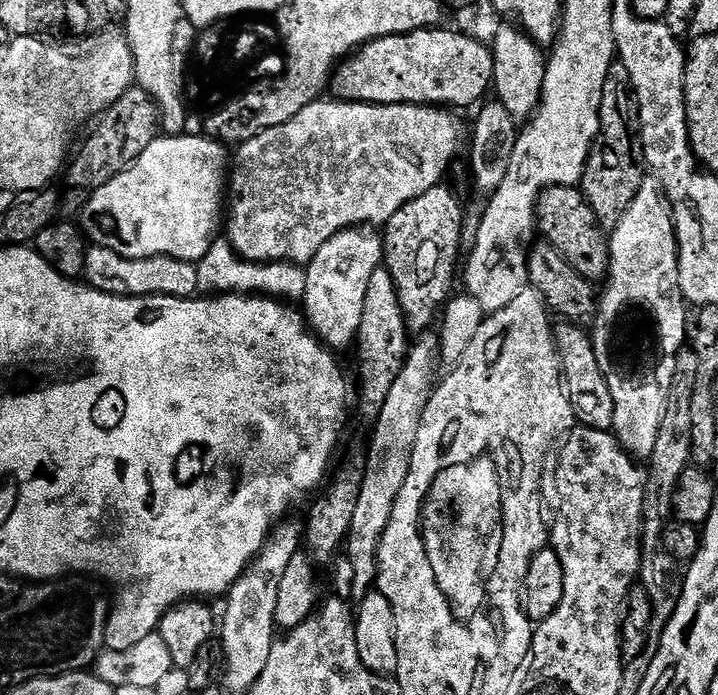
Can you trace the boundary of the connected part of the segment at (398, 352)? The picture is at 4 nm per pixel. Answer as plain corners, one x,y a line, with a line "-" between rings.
381,266
374,270
366,288
366,299
363,303
362,321
359,333
354,341
354,353
358,360
358,382
360,384
360,404
358,410
361,418
372,424
379,416
379,412
388,396
406,355
406,318
400,306
393,282
387,267

